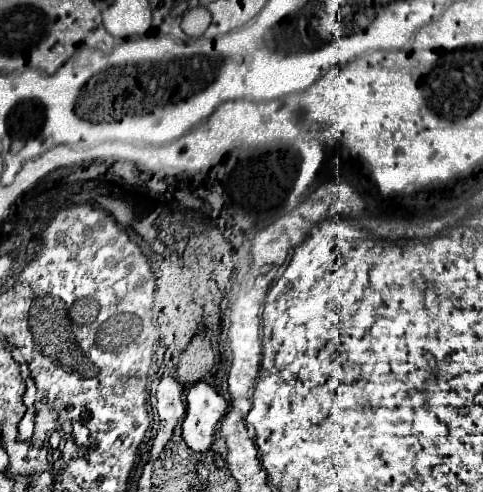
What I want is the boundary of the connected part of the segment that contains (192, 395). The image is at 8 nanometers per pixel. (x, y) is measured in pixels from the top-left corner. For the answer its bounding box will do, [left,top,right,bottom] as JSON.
[183,382,227,452]

